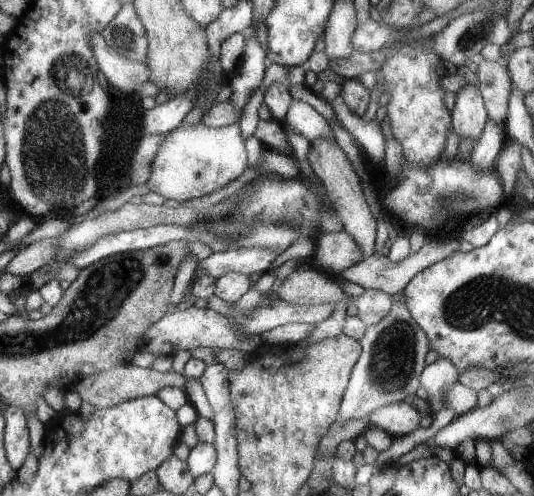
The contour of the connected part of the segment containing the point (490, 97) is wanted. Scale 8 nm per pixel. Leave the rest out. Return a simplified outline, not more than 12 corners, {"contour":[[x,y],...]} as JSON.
{"contour":[[481,58],[476,73],[489,116],[506,123],[513,85],[505,65]]}

